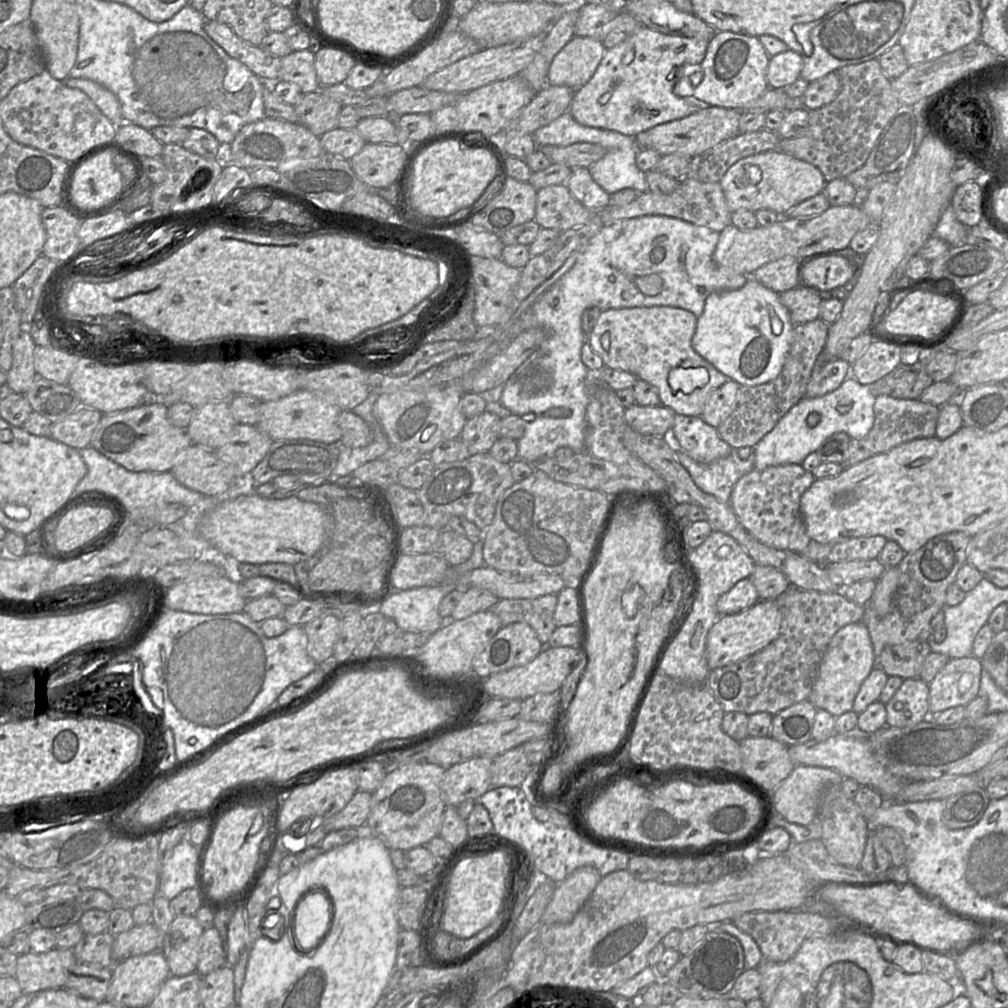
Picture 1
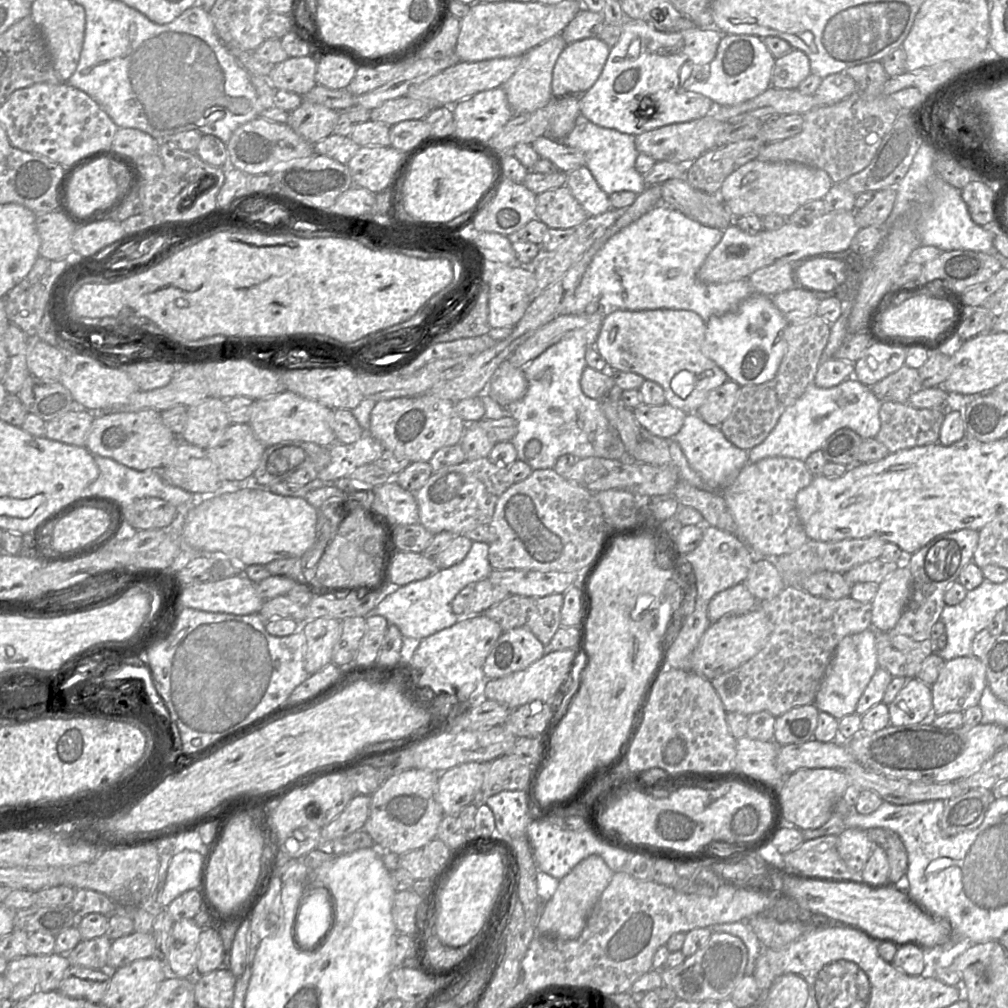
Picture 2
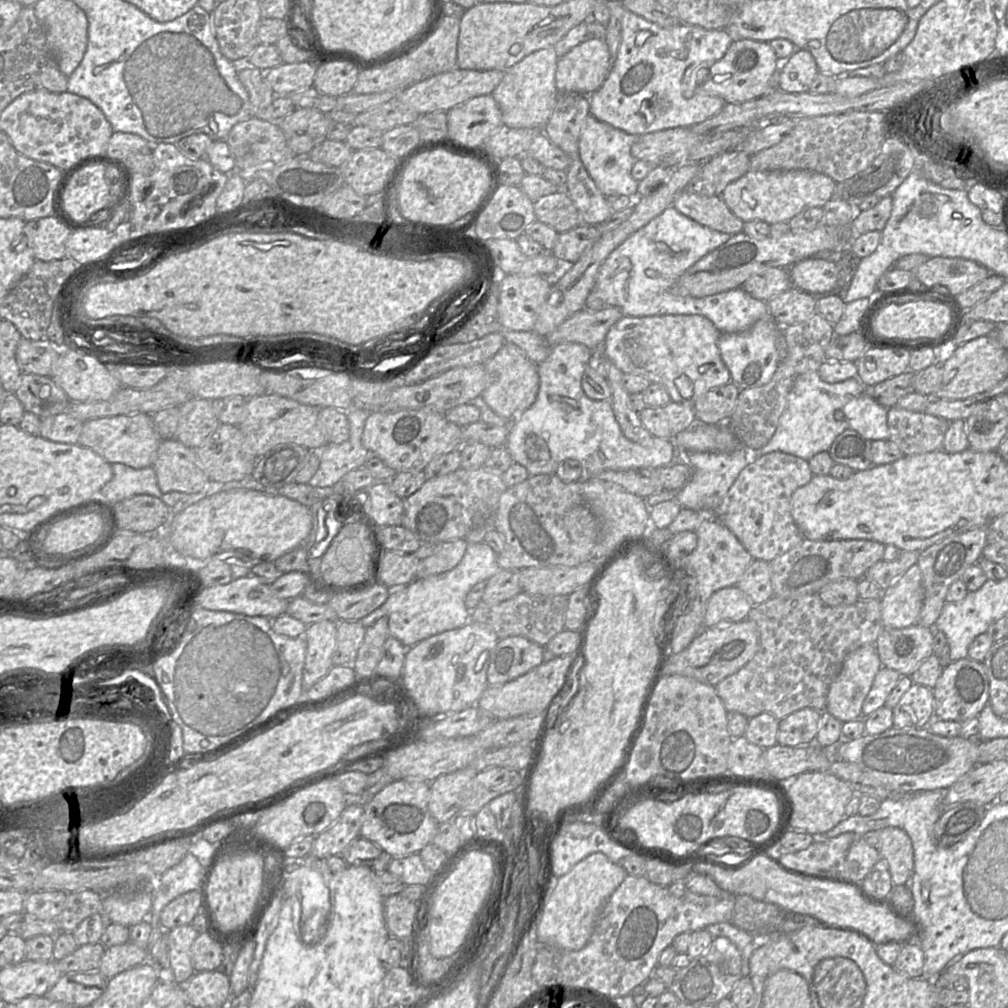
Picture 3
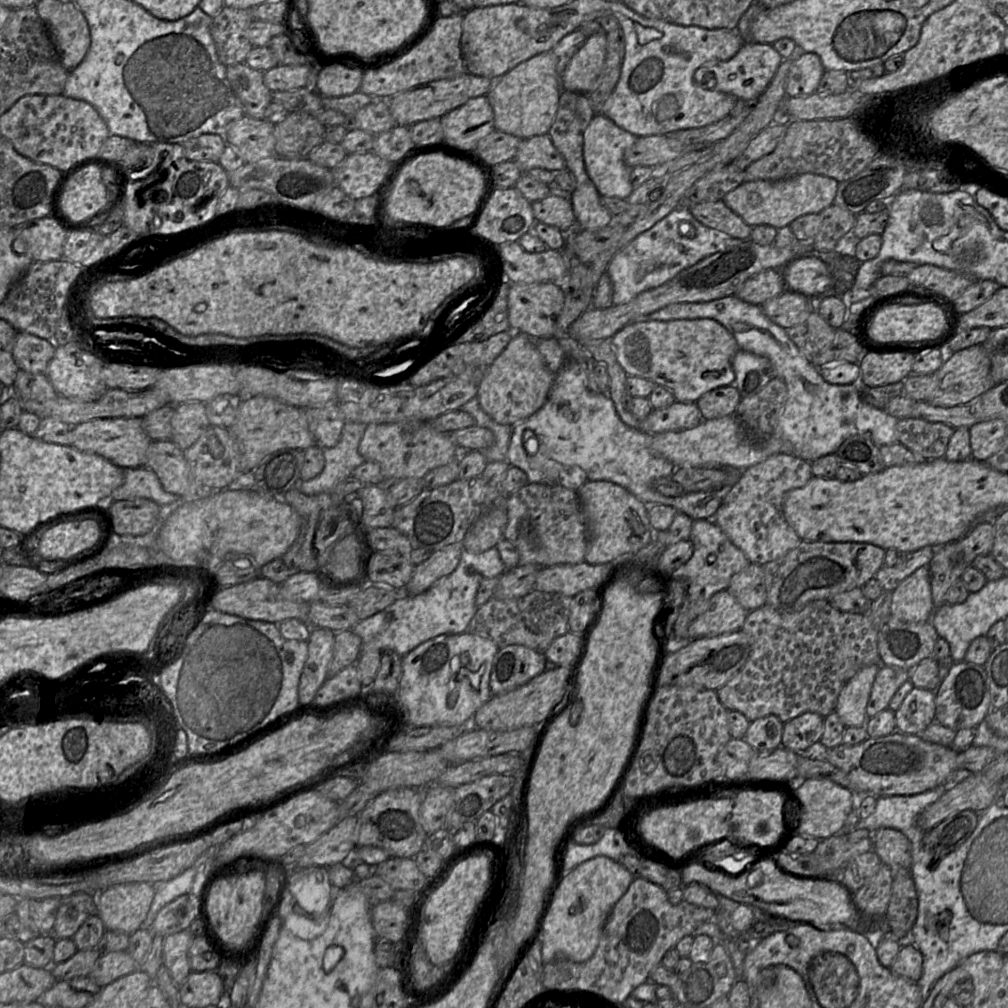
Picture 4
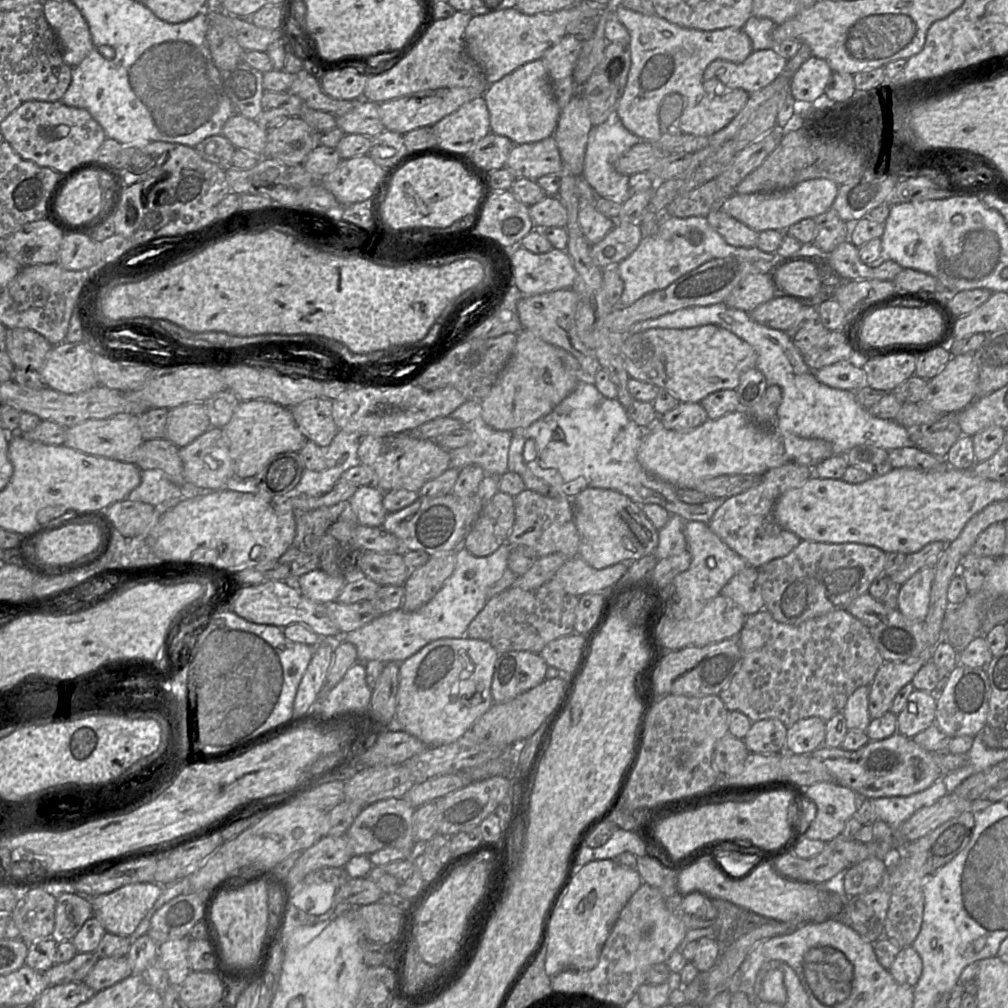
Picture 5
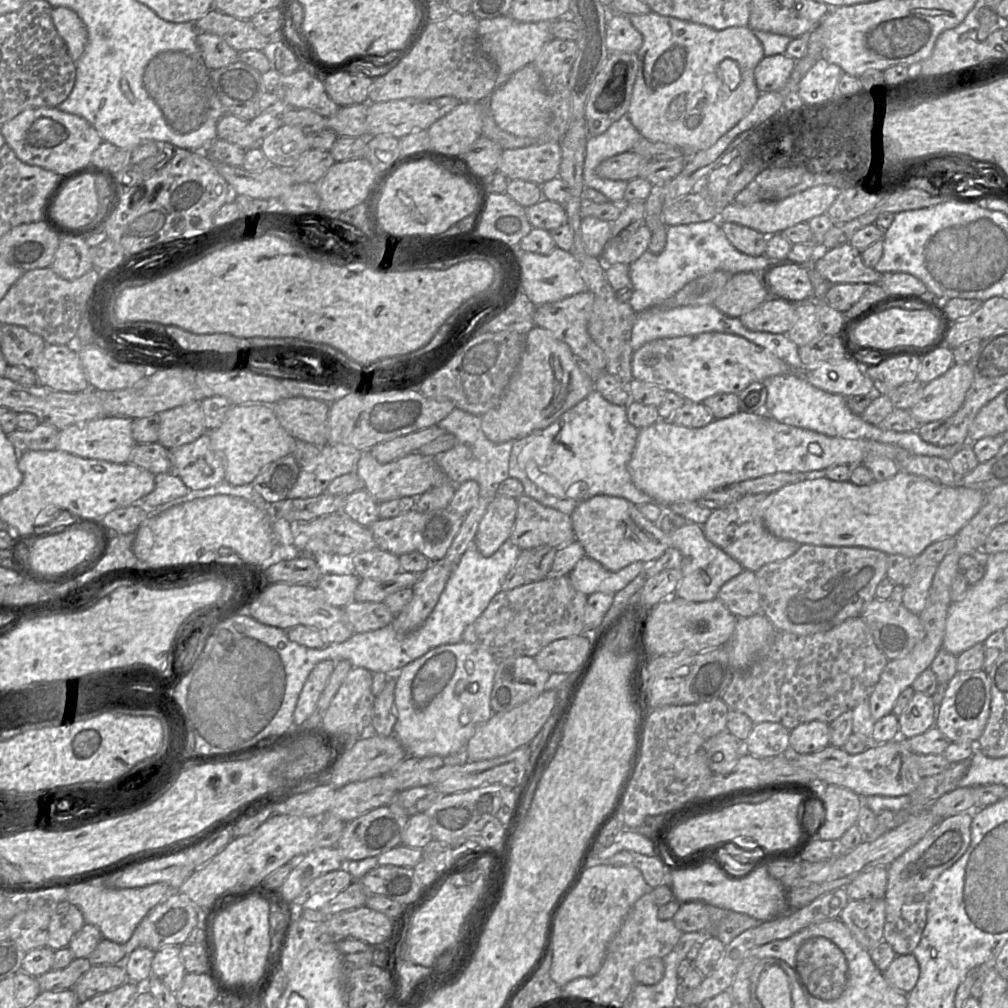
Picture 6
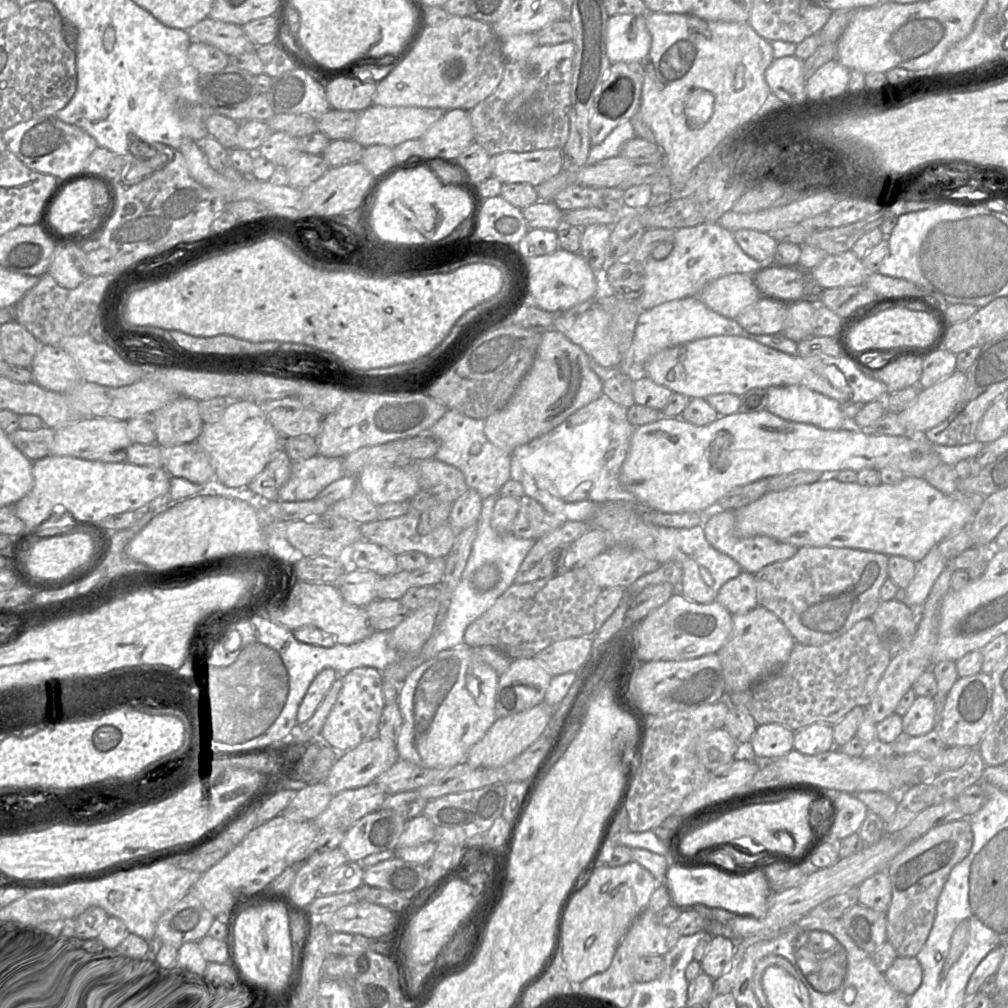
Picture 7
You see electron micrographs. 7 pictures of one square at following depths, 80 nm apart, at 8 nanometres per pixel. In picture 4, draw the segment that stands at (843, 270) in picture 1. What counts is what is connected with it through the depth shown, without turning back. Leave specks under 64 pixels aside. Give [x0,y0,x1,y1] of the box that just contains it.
[784,257,831,297]

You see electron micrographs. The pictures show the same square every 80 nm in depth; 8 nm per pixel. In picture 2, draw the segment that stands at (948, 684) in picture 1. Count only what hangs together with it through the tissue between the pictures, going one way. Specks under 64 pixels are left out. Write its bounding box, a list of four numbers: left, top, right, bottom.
[931,656,988,716]

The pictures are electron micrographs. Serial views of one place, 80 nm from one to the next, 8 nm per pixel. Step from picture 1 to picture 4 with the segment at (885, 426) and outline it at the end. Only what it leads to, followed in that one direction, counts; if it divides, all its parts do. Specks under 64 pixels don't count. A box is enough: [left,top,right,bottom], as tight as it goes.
[897,418,954,460]

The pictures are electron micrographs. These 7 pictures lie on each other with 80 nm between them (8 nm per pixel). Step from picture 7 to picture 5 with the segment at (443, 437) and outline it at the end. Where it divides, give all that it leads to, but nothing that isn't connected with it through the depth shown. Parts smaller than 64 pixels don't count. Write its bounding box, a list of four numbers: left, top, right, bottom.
[449,401,513,477]

